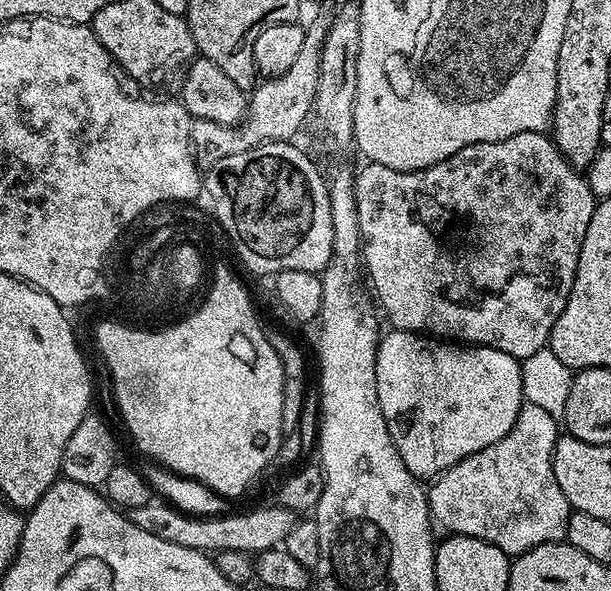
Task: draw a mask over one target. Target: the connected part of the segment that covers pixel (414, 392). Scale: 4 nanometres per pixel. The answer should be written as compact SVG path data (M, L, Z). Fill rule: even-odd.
M391 330L388 333L388 336L386 333L380 339L377 358L375 359L377 398L379 399L381 414L385 418L389 434L397 446L397 454L401 454L401 462L405 462L405 466L415 477L424 478L423 476L427 476L426 478L434 478L439 473L452 468L457 462L469 458L469 454L477 454L477 450L485 450L485 446L493 446L498 440L505 438L505 434L509 434L519 409L525 403L525 397L523 397L523 372L519 369L522 368L520 361L513 359L509 354L501 354L501 350L493 350L482 346L464 346L459 342L444 342L442 339L432 338L417 332Z

